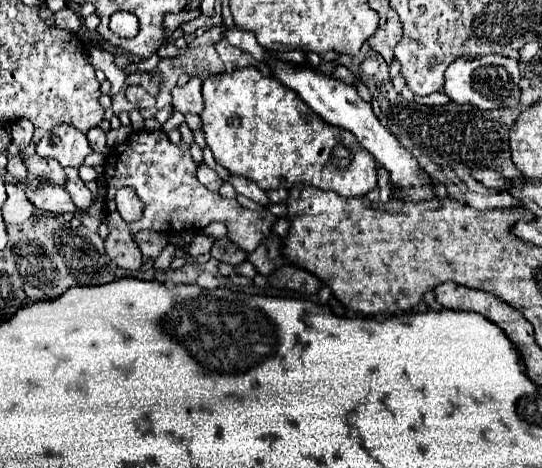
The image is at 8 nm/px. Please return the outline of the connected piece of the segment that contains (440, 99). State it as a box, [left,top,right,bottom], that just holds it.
[414,92,451,107]

